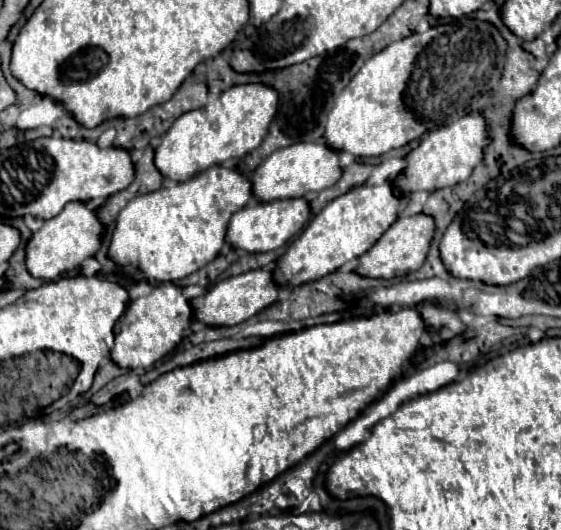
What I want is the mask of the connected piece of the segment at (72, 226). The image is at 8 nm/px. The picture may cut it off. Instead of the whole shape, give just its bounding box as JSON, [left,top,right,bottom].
[25,202,107,280]

